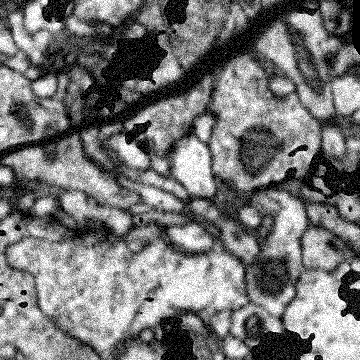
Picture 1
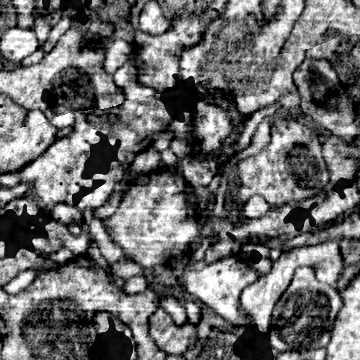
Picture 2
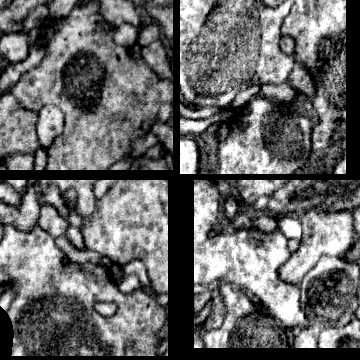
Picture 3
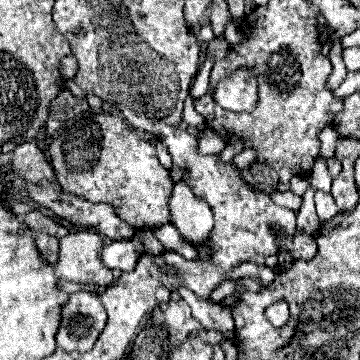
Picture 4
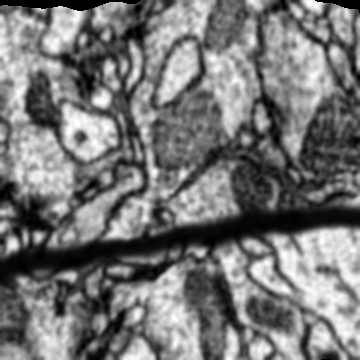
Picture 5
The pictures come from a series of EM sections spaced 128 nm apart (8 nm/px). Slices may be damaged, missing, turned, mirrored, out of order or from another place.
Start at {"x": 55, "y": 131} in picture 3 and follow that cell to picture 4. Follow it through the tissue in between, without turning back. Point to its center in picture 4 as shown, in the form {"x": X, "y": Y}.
{"x": 328, "y": 138}

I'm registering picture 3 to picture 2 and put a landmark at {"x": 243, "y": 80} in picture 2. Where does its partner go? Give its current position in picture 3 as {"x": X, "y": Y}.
{"x": 225, "y": 69}

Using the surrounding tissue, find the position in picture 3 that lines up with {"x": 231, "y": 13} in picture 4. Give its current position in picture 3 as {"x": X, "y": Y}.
{"x": 121, "y": 2}

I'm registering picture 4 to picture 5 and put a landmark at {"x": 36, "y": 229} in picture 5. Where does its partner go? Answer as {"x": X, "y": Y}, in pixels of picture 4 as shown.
{"x": 301, "y": 172}

